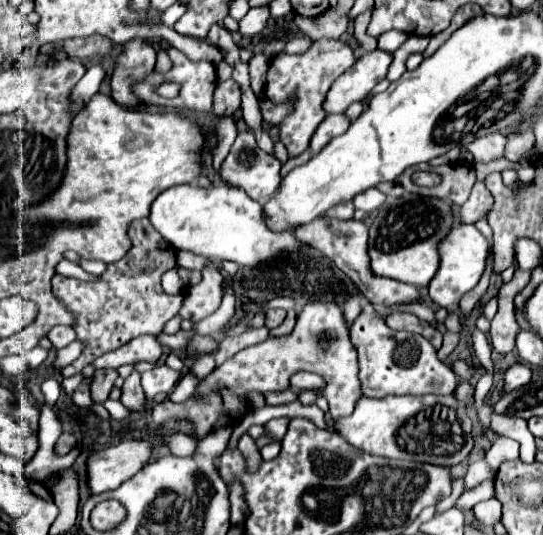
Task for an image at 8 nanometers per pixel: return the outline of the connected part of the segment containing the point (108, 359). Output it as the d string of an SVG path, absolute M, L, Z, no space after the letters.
M141 335L141 337L135 337L133 341L121 345L119 349L109 351L103 357L97 357L93 361L93 367L117 371L121 365L127 365L127 363L131 363L131 365L135 365L139 361L157 363L161 355L163 355L163 351L161 351L161 345L155 341L155 337L153 335Z

